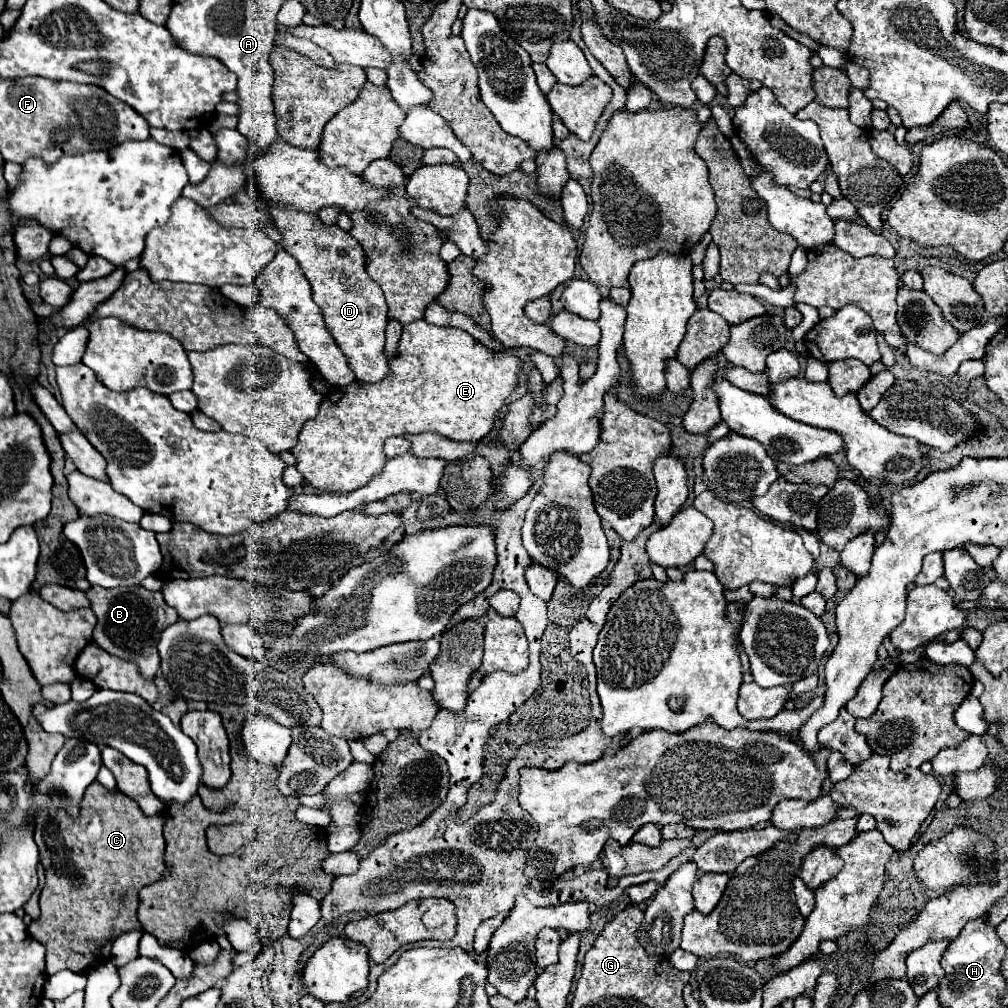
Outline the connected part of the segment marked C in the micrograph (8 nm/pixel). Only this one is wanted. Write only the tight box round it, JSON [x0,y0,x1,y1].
[27,781,165,975]

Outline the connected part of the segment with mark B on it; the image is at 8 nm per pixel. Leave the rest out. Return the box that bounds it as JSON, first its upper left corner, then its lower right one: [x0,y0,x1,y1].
[87,587,179,679]

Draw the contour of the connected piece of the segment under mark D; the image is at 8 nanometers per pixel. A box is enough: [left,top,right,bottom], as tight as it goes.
[269,205,389,381]

